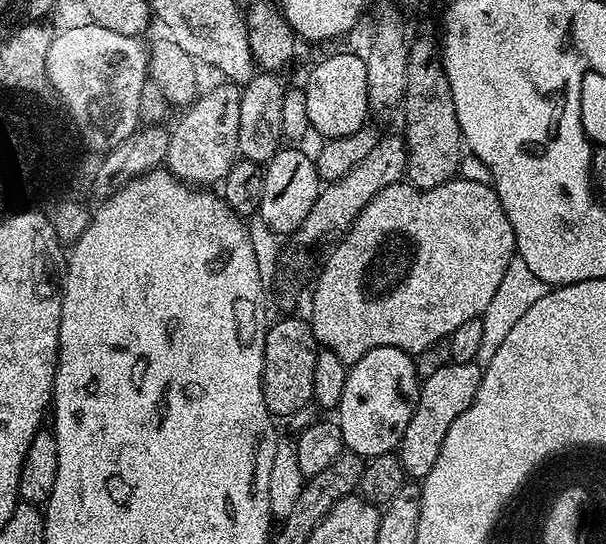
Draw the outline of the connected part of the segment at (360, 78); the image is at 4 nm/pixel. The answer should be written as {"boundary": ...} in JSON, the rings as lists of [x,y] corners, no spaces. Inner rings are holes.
{"boundary":[[[332,55],[324,59],[308,75],[308,85],[303,88],[306,108],[313,132],[328,139],[340,138],[365,126],[369,118],[368,94],[366,93],[366,65],[356,55]]]}

